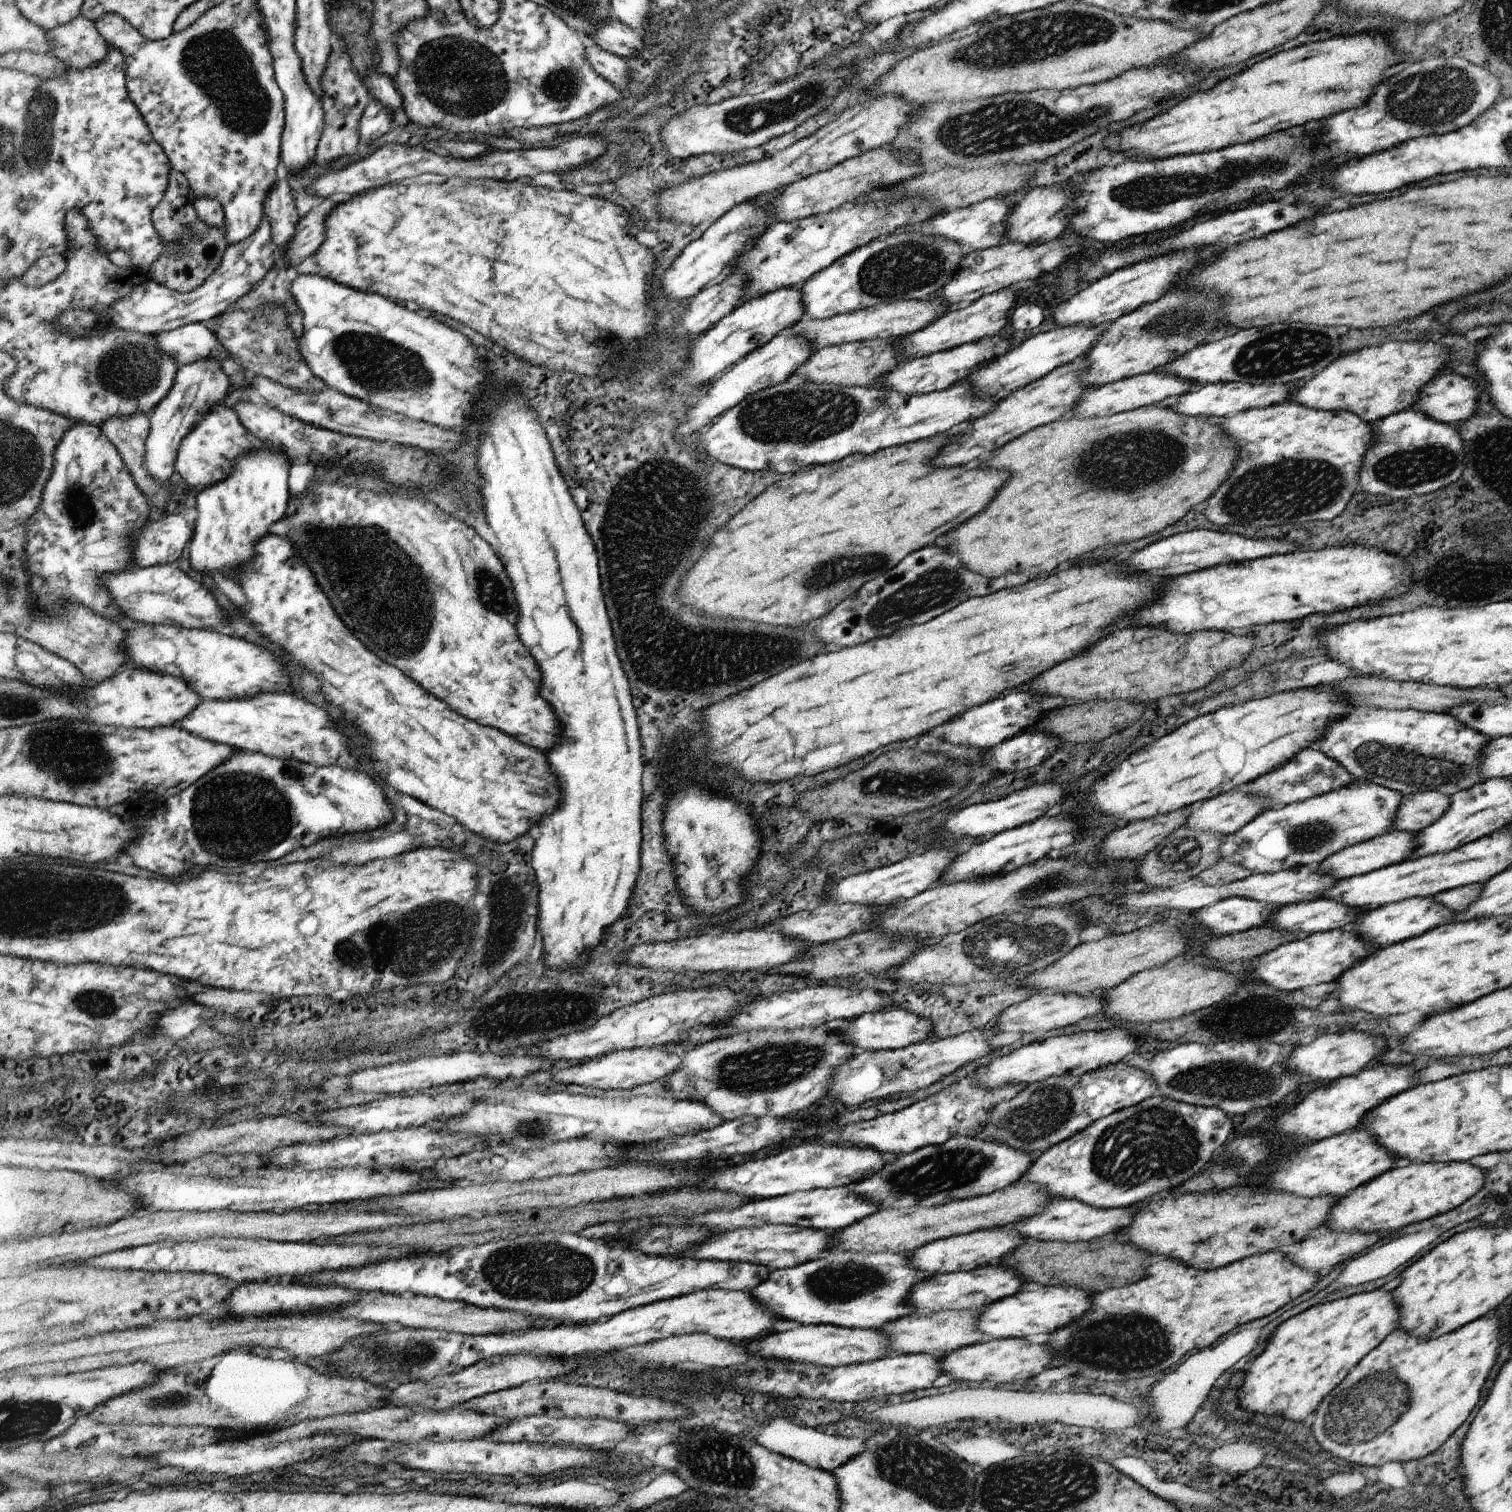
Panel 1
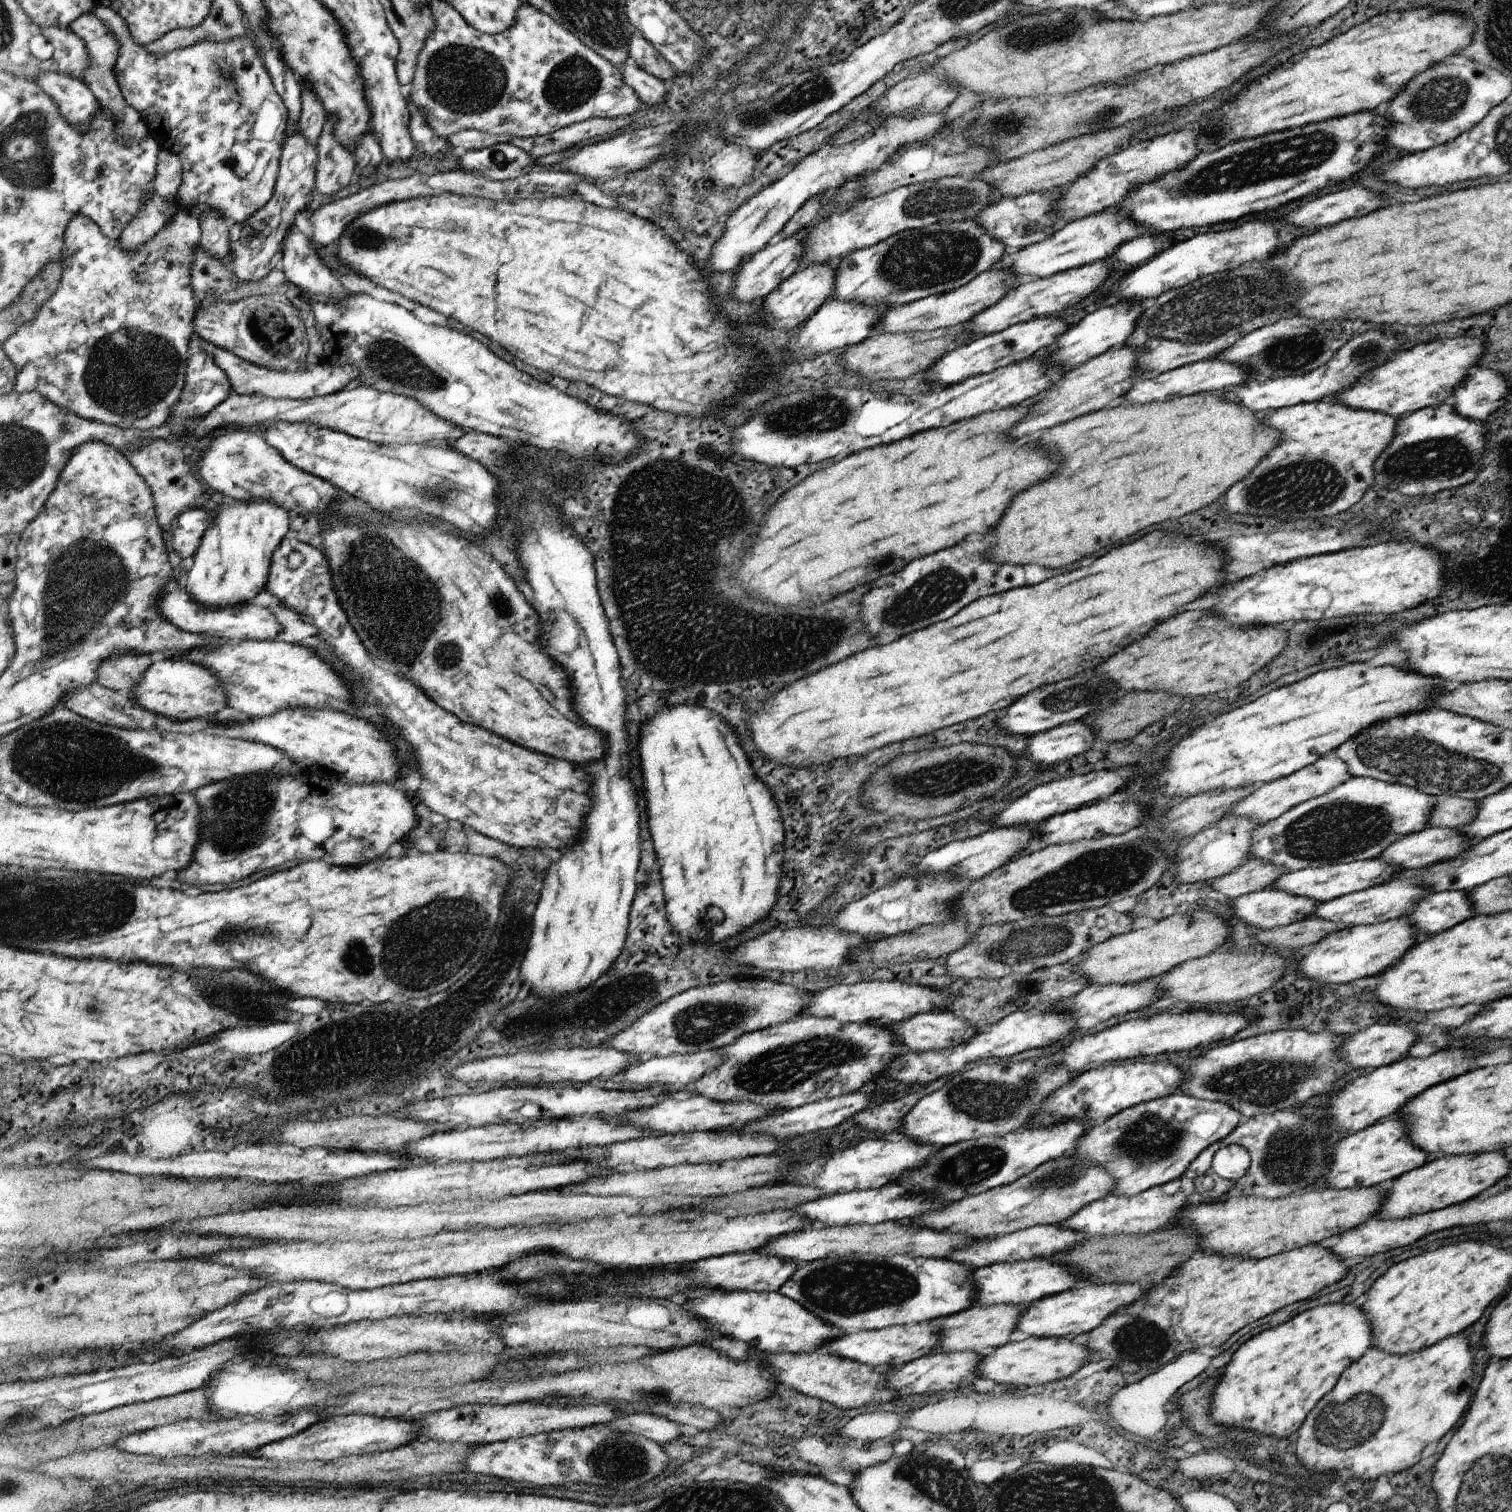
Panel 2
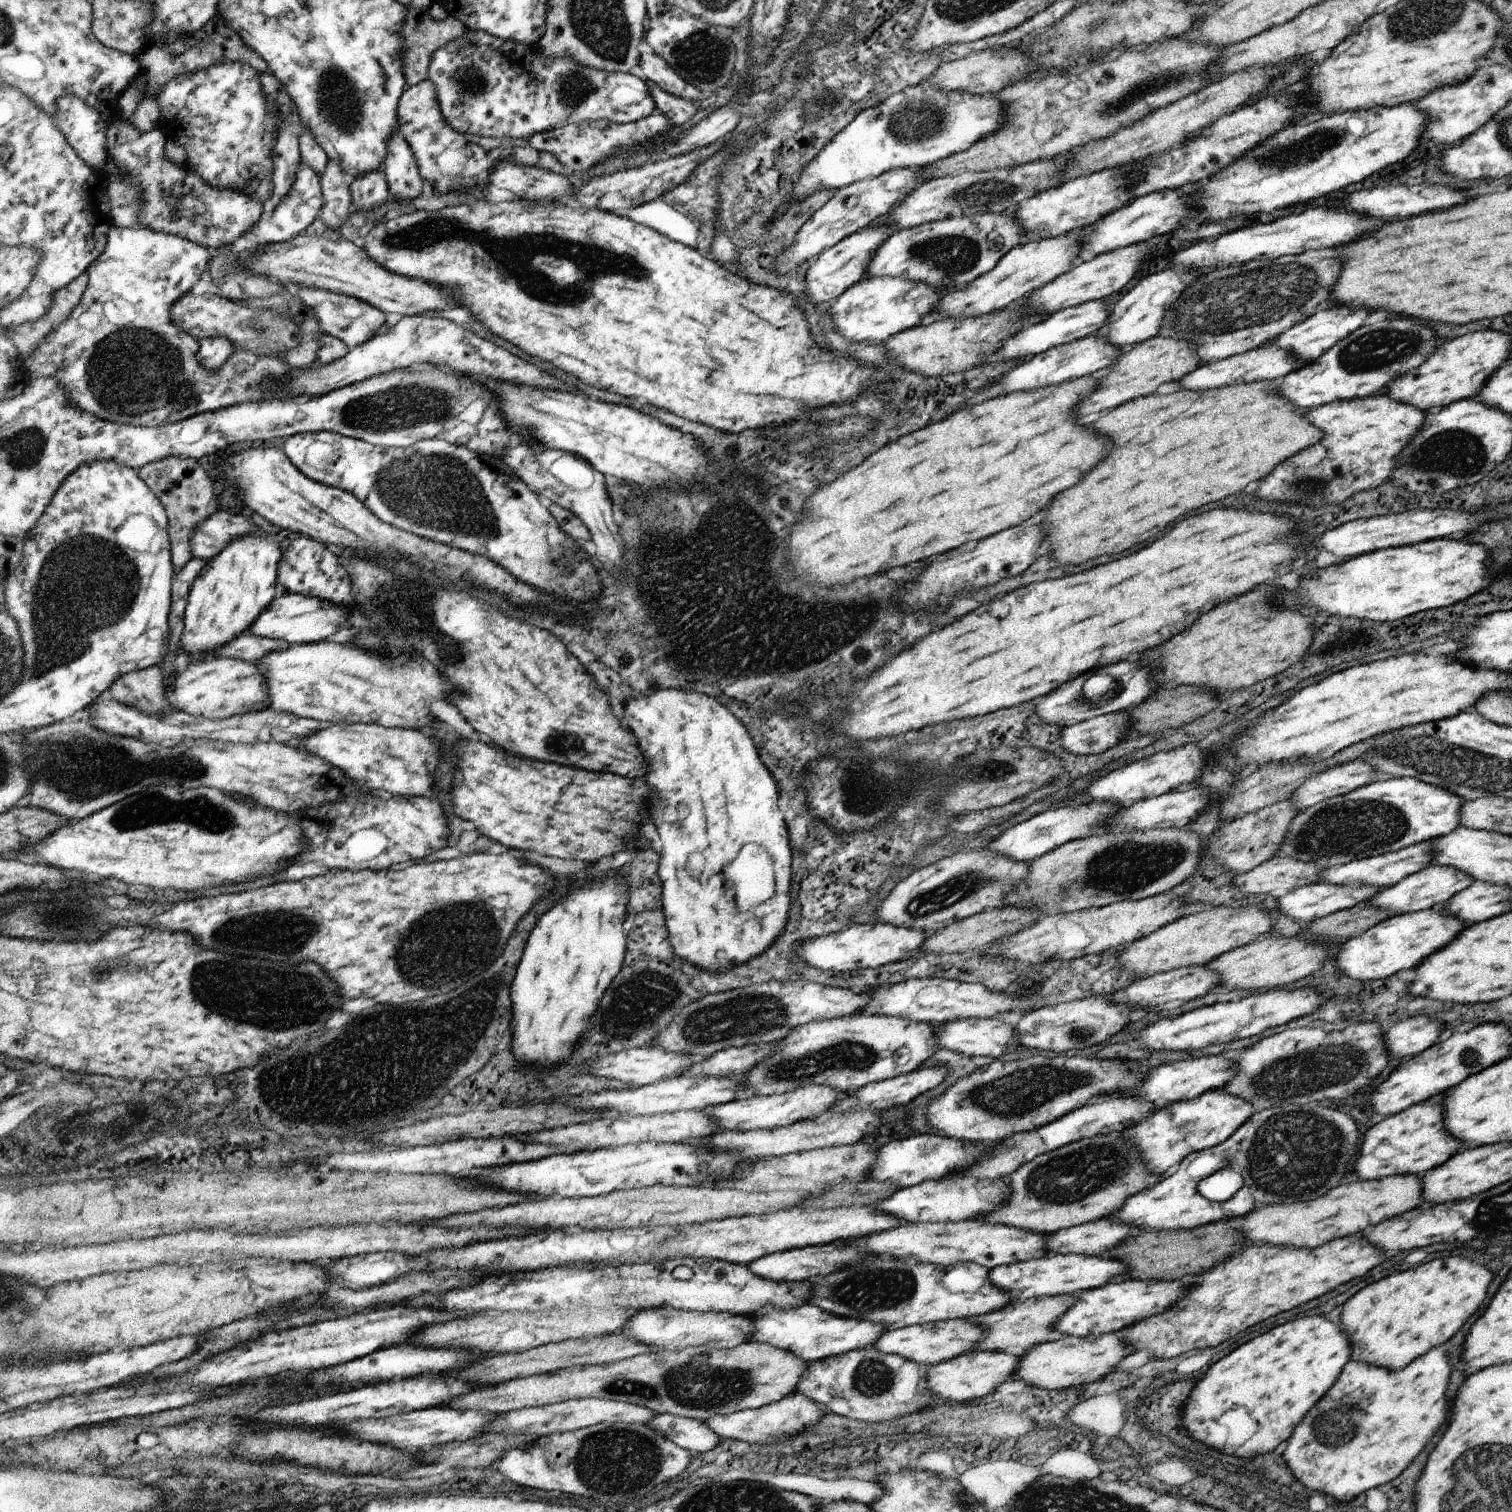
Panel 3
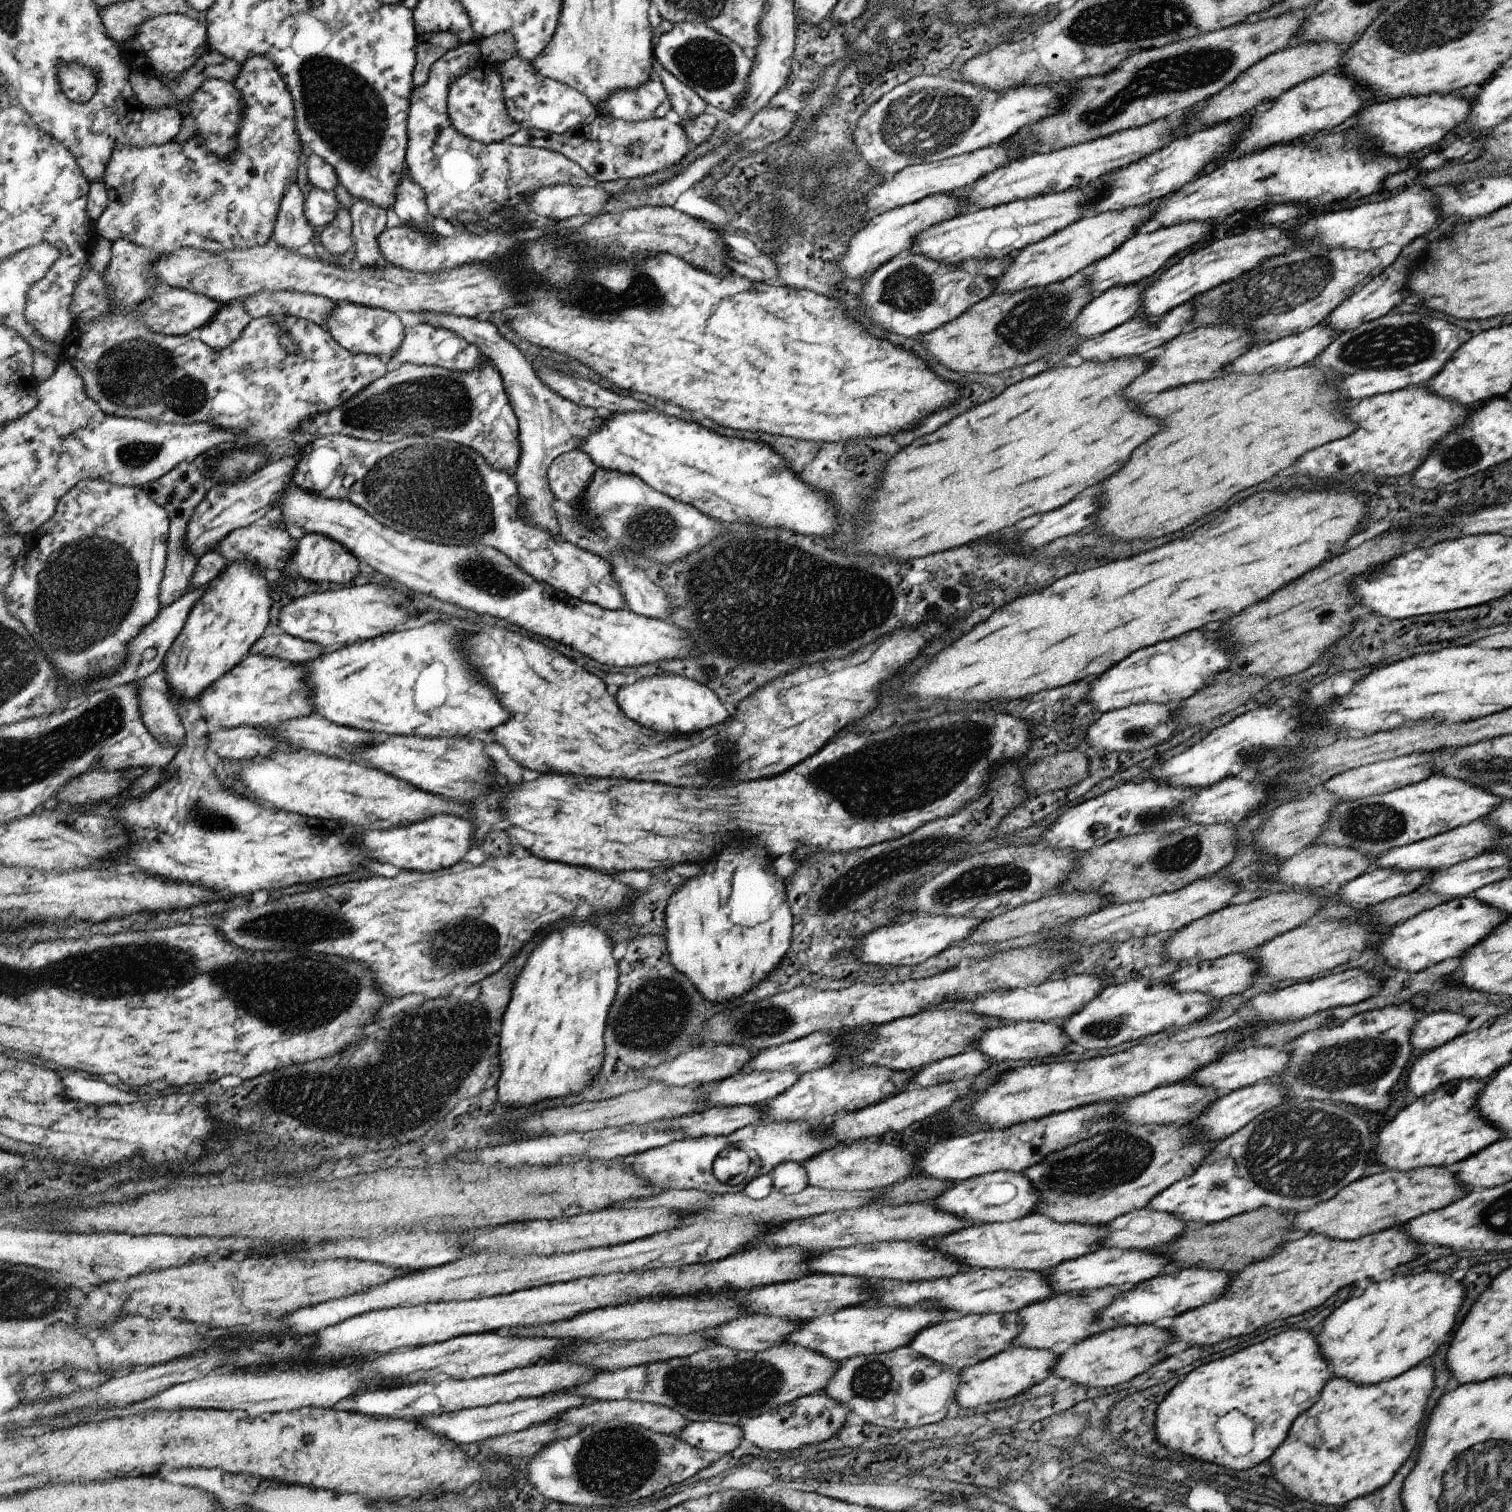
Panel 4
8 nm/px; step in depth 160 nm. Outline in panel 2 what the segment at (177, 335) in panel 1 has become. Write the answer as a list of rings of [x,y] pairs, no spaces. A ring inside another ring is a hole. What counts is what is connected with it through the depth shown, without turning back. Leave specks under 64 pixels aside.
[[[203,338],[200,339],[200,350],[215,354],[219,368],[227,370],[227,374],[229,374],[229,378],[231,378],[231,388],[233,392],[241,395],[293,400],[311,399],[313,397],[329,395],[342,390],[346,386],[353,385],[357,382],[357,376],[359,376],[359,370],[357,370],[355,366],[349,366],[349,364],[337,366],[323,361],[318,363],[313,369],[304,369],[291,373],[277,372],[267,368],[257,367],[255,364],[237,358],[237,356],[231,354],[230,351],[217,348],[215,344],[211,344],[211,342],[203,340]]]

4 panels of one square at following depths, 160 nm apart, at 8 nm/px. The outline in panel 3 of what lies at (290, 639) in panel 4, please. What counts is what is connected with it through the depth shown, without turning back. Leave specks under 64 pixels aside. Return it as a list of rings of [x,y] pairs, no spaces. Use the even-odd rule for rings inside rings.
[[[248,633],[247,636],[239,635],[231,643],[224,645],[221,649],[210,652],[213,652],[213,654],[218,657],[257,663],[270,653],[278,650],[283,651],[289,646],[290,645],[283,640],[254,636]]]

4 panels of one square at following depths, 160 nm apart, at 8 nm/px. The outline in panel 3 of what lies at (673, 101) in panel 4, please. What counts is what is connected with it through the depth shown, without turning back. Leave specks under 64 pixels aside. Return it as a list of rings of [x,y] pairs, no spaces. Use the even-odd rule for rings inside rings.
[[[648,49],[641,54],[641,62],[638,63],[638,66],[643,76],[645,76],[645,82],[656,85],[663,92],[673,94],[677,98],[683,98],[689,103],[701,102],[705,97],[697,91],[697,88],[684,82],[671,70],[663,58],[660,58]]]

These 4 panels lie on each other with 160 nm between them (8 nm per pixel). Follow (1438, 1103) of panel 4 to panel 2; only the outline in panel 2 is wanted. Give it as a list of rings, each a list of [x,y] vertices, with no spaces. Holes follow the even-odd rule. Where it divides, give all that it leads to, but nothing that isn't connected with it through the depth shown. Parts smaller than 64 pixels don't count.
[[[1389,1118],[1383,1122],[1374,1123],[1372,1126],[1341,1138],[1331,1154],[1335,1156],[1333,1156],[1331,1172],[1325,1178],[1325,1189],[1333,1190],[1385,1185],[1432,1159],[1431,1155],[1423,1154],[1423,1150],[1415,1148],[1409,1142],[1400,1118]]]

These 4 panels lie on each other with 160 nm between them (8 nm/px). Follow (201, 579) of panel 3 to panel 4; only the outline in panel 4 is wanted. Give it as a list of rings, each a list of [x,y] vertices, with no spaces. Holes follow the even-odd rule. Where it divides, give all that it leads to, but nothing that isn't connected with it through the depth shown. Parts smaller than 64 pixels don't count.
[[[231,562],[204,587],[203,598],[197,598],[185,628],[165,658],[164,680],[175,696],[198,700],[205,688],[225,676],[242,660],[269,622],[269,584],[257,572],[253,562]]]

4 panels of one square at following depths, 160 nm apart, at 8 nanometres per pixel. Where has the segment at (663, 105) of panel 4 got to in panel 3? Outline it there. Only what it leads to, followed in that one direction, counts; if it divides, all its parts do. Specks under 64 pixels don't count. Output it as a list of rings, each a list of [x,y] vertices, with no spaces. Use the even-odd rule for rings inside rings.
[[[469,31],[458,40],[438,49],[430,59],[427,79],[436,86],[441,114],[447,125],[465,136],[507,137],[510,142],[528,142],[533,136],[554,132],[569,123],[607,120],[626,124],[650,116],[654,100],[647,90],[647,82],[629,73],[605,72],[581,66],[569,58],[543,58],[535,45],[513,44],[485,32]]]

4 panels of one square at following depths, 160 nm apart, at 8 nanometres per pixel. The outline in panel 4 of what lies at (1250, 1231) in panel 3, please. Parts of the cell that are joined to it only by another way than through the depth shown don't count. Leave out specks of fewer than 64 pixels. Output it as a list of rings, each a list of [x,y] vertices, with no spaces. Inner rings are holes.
[[[1423,1167],[1410,1171],[1395,1169],[1358,1178],[1336,1192],[1333,1198],[1292,1218],[1298,1235],[1315,1232],[1332,1239],[1355,1240],[1365,1235],[1400,1227],[1422,1214],[1439,1210],[1463,1198],[1466,1192],[1460,1180],[1446,1167]]]

